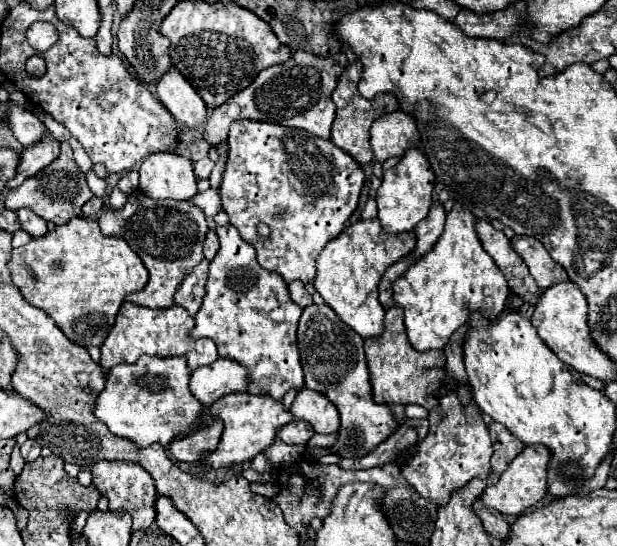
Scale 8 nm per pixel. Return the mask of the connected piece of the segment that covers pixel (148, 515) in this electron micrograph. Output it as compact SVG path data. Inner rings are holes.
M101 460L91 466L93 474L93 486L99 490L101 496L109 500L109 508L113 512L127 512L133 518L133 530L145 530L153 524L155 510L153 510L153 498L157 494L153 478L149 478L147 470L141 470L141 466L133 462L109 462Z

